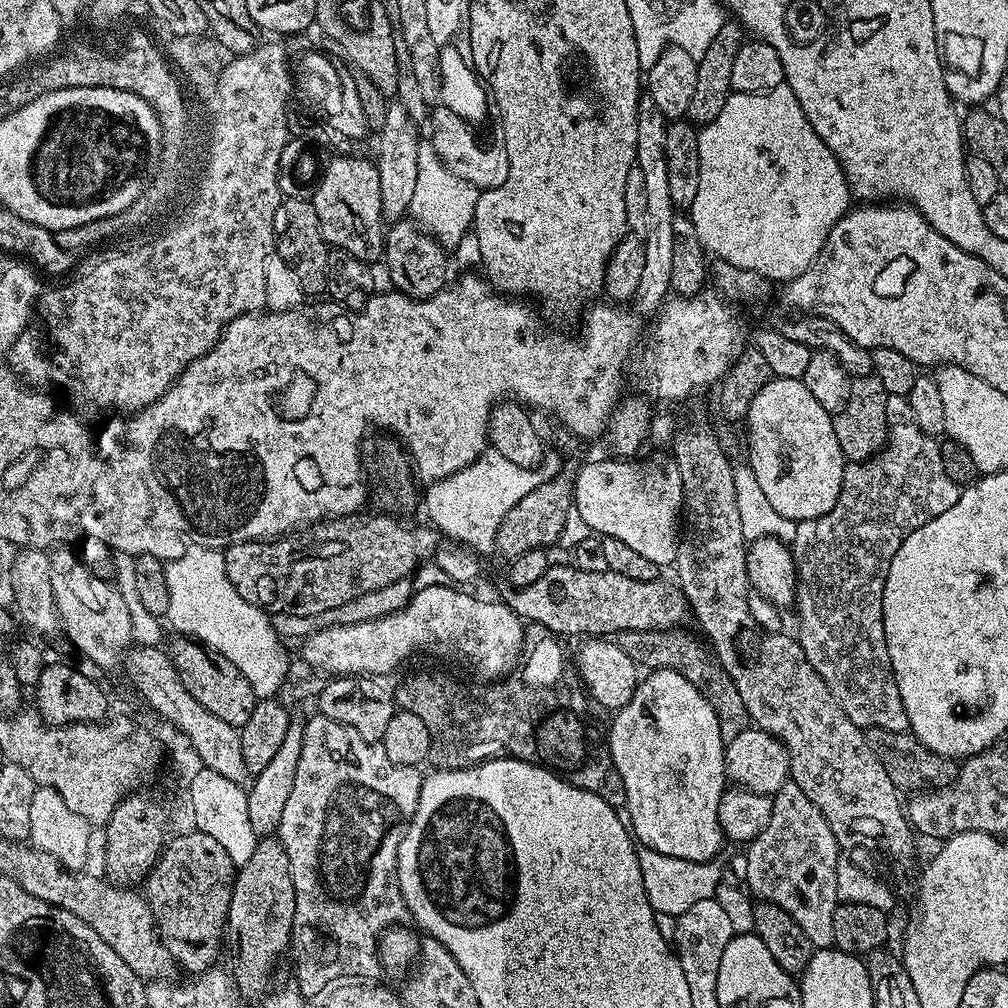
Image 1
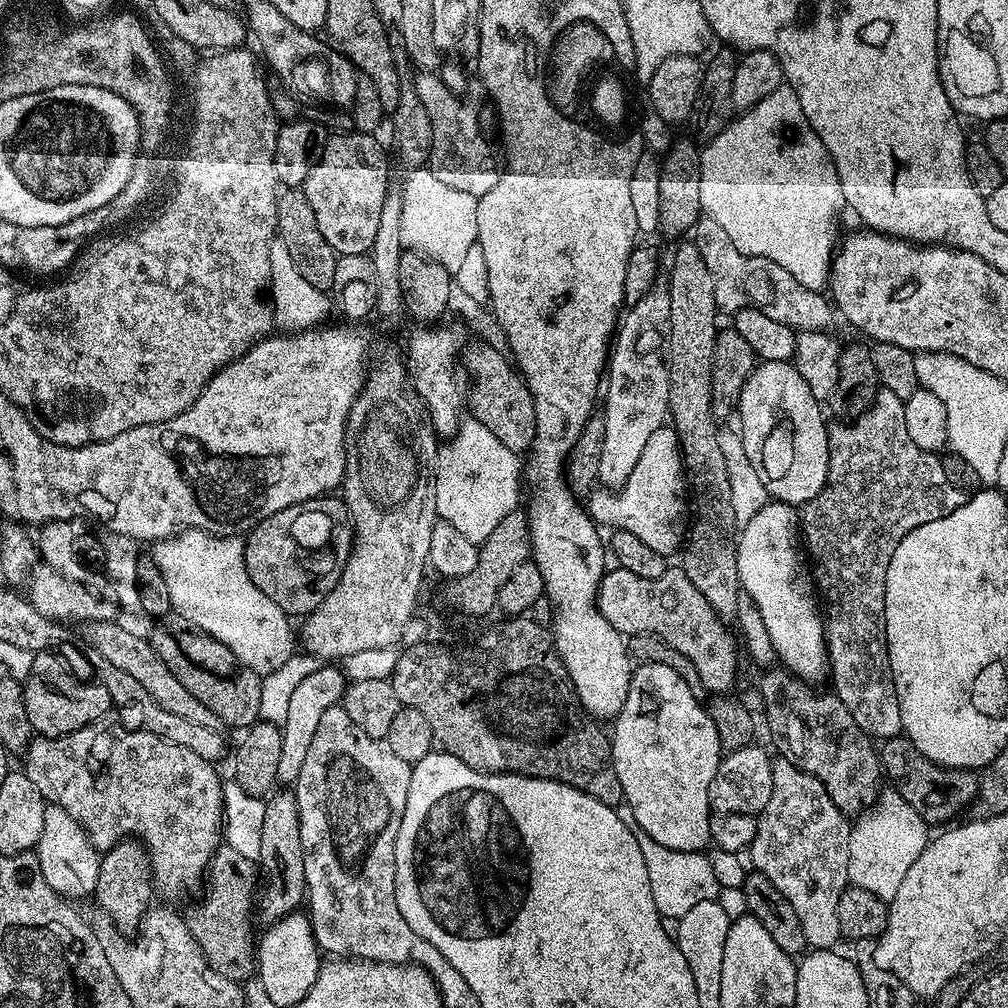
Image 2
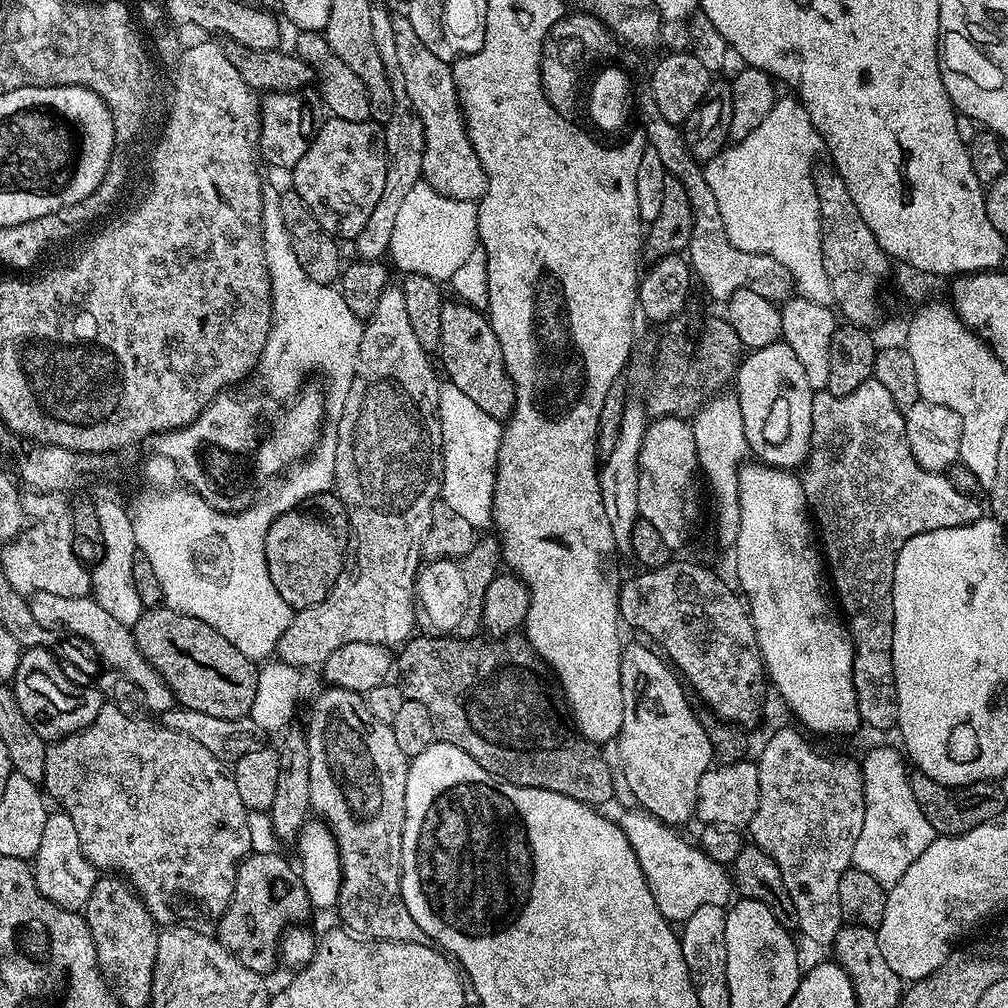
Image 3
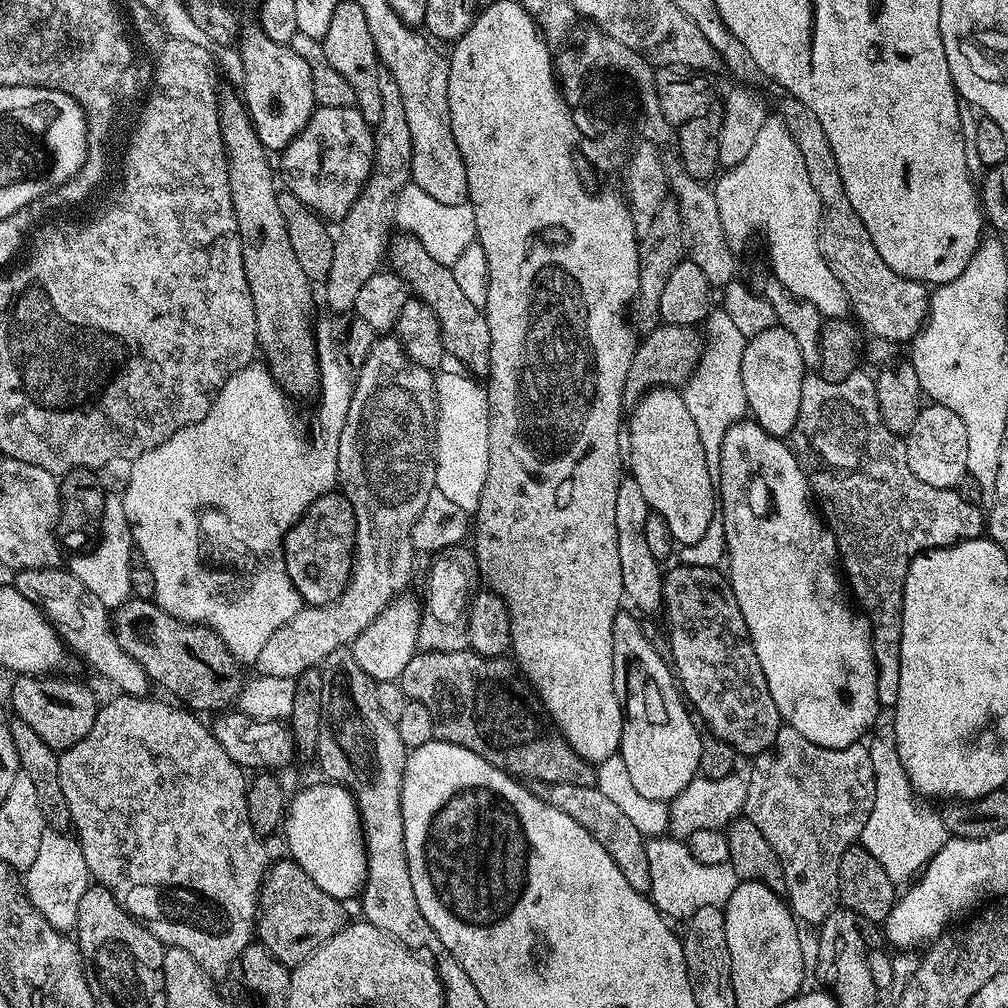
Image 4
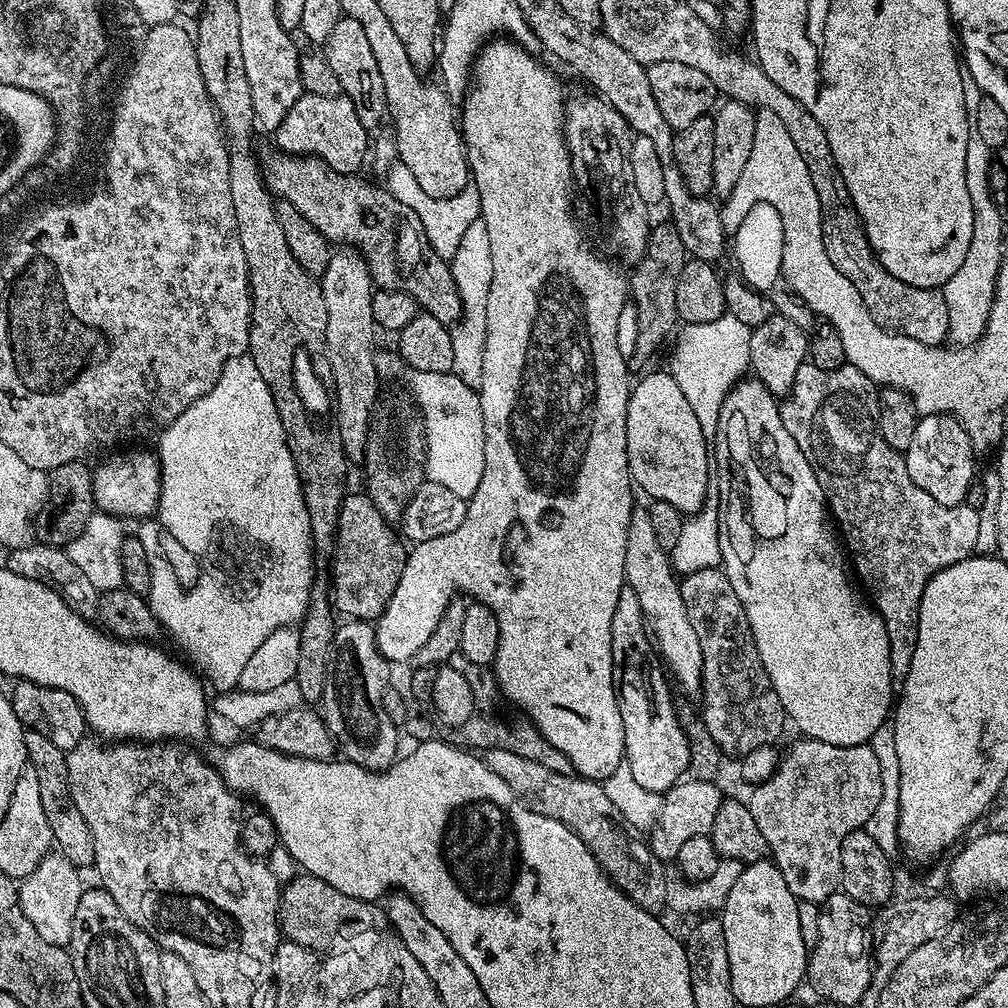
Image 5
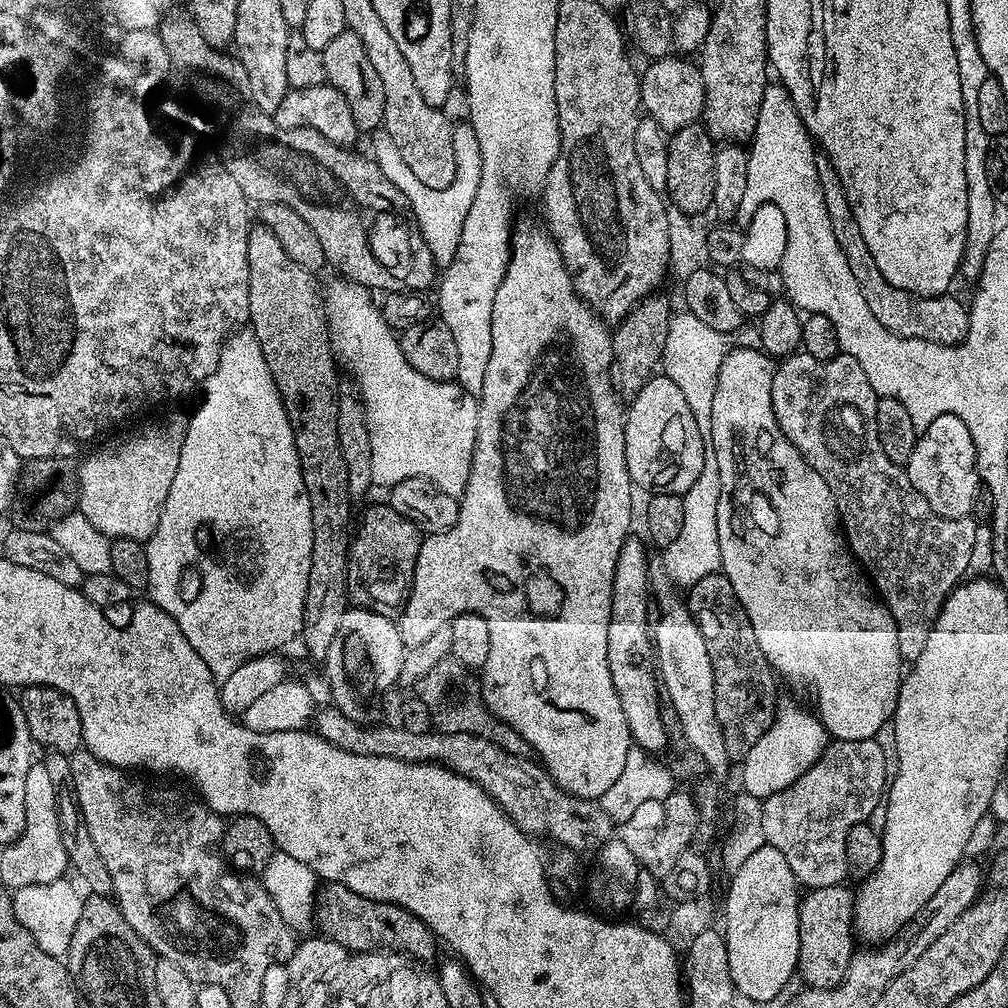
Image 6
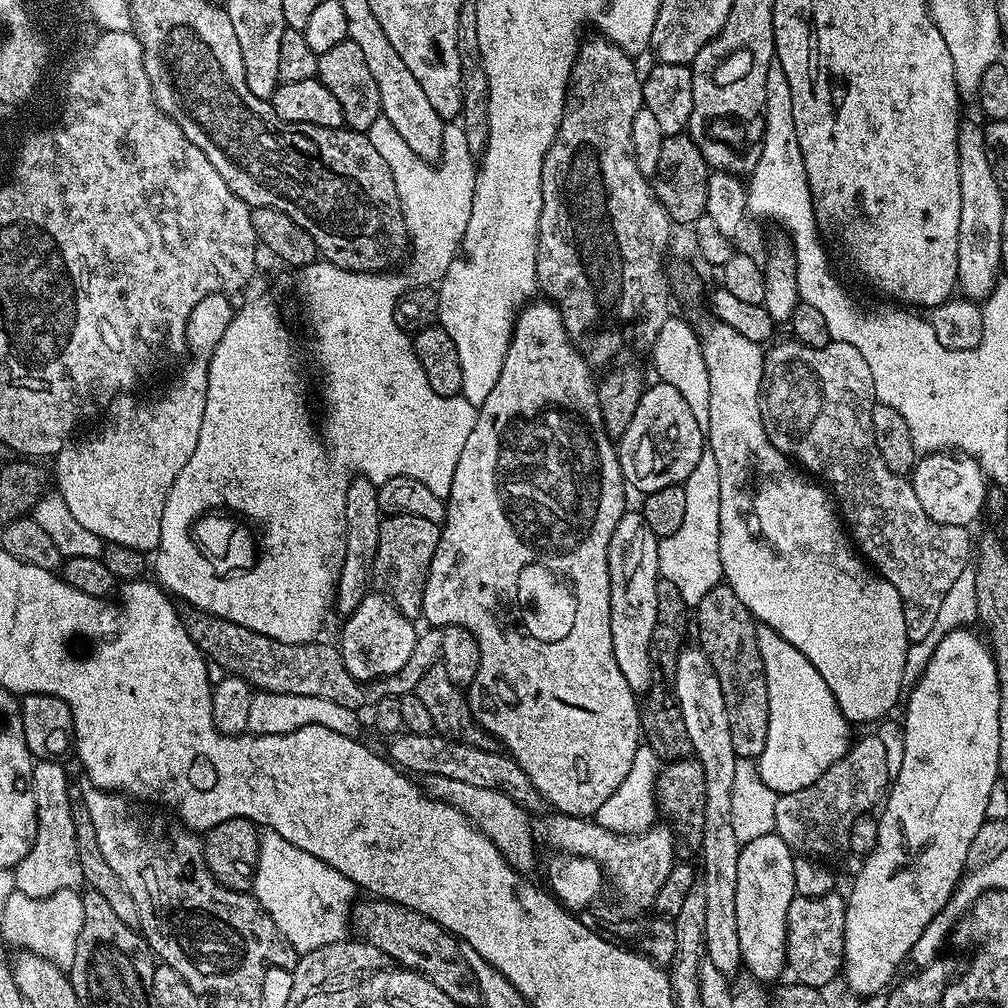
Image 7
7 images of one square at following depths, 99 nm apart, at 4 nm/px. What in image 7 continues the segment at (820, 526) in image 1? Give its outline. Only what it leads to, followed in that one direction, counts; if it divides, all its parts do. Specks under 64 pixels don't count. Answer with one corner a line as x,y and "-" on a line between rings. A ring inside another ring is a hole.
833,340
821,348
787,343
773,343
764,353
760,409
766,434
782,455
791,458
805,473
819,478
830,489
860,555
890,582
890,586
894,586
894,590
898,590
906,614
906,634
909,641
918,641
934,629
946,592
973,559
973,537
968,537
968,528
946,526
929,518
926,510
922,510
922,502
918,502
918,494
914,494
911,479
897,476
889,470
886,462
882,462
882,454
878,454
874,442
872,405
876,391
874,378
870,378
870,361
862,358
850,342

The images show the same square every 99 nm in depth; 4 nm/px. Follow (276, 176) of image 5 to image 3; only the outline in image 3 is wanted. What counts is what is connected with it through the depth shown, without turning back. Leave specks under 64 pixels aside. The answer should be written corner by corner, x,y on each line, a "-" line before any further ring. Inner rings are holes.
445,302
442,306
442,338
438,349
438,360
439,356
444,363
443,375
447,383
458,386
458,390
469,395
482,410
486,410
486,414
490,414
490,418
501,422
507,421
516,405
514,382
504,365
502,346
498,346
498,338
494,334
492,323
479,307
463,302

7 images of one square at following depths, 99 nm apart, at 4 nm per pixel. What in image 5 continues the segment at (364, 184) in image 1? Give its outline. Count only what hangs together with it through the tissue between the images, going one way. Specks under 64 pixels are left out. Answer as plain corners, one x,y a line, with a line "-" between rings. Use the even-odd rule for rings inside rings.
305,92
290,106
282,122
274,133
275,144
279,151
289,154
307,154
319,156
335,172
356,174
364,164
364,155
370,152
370,132
362,126
358,114
354,111
354,102
342,94
323,96

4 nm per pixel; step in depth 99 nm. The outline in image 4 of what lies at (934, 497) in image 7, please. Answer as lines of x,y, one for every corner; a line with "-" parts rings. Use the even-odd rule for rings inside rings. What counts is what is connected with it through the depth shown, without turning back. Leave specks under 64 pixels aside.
935,402
921,407
914,426
906,433
906,458
914,478
922,478
926,486
955,489
957,484
968,475
966,466
966,426
954,410

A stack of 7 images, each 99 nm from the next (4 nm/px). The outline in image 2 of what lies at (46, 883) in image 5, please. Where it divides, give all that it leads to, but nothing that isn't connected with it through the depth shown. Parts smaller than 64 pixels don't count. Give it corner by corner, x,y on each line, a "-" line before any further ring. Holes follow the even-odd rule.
48,804
42,818
42,838
38,838
35,849
38,862
42,866
42,878
59,896
91,897
98,886
98,866
101,853
90,842
86,830
62,806

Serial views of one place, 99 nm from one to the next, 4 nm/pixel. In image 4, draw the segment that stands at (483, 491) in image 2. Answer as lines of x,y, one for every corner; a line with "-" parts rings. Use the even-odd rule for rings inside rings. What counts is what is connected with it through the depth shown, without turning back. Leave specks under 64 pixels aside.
444,370
439,375
435,377
436,491
472,514
482,498
482,486
486,486
486,470
490,466
488,394
483,383
475,382
464,372
450,374

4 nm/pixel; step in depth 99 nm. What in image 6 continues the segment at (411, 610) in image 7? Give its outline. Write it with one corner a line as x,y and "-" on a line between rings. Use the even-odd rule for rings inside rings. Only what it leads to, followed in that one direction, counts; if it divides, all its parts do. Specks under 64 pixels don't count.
386,502
366,509
364,517
361,520
359,517
354,539
350,544
350,560
355,571
356,568
360,571
360,580
364,583
369,598
373,600
373,605
384,610
399,609
408,599
421,539
420,527
410,522
410,518
402,518
402,514
398,514
398,510
394,510

